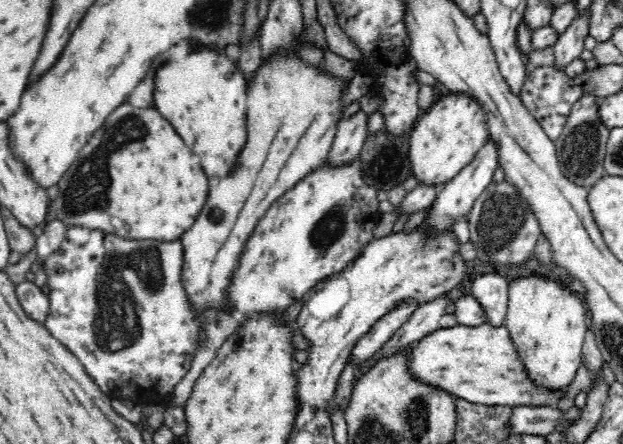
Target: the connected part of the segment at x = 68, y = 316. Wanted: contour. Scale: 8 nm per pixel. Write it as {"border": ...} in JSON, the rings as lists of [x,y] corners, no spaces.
{"border":[[[68,228],[61,247],[46,258],[43,268],[50,286],[49,313],[42,324],[71,353],[109,398],[144,405],[174,390],[195,357],[203,326],[192,311],[182,284],[184,246],[174,240],[126,240],[102,230]]]}

